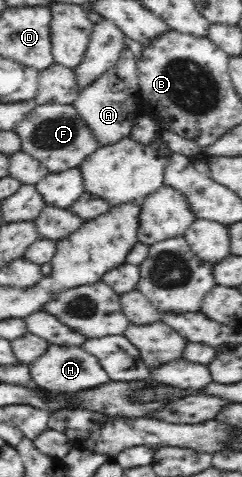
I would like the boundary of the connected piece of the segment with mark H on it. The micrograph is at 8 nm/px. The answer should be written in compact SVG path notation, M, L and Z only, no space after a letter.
M49 344L44 355L41 355L30 365L30 375L32 379L48 391L54 394L72 394L77 391L87 390L108 383L111 379L104 369L100 367L100 362L96 361L94 354L86 352L77 345L58 346Z

